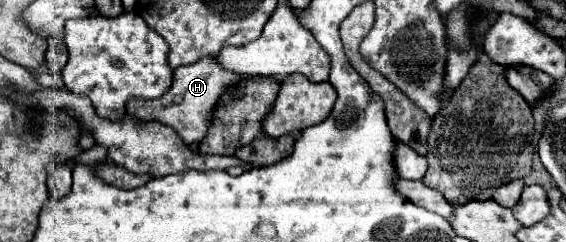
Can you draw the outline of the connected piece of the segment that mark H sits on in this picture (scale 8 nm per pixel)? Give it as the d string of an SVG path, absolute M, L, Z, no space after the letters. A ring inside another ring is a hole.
M207 56L195 64L177 68L173 72L173 84L171 88L159 98L159 100L131 100L131 104L127 104L127 114L133 116L135 122L161 122L169 128L173 128L177 132L177 136L187 144L199 144L199 140L203 140L203 136L207 134L209 128L209 120L211 120L211 110L217 104L219 92L223 92L223 88L235 84L239 80L237 74L231 72L223 72L223 68L217 66L215 56Z

